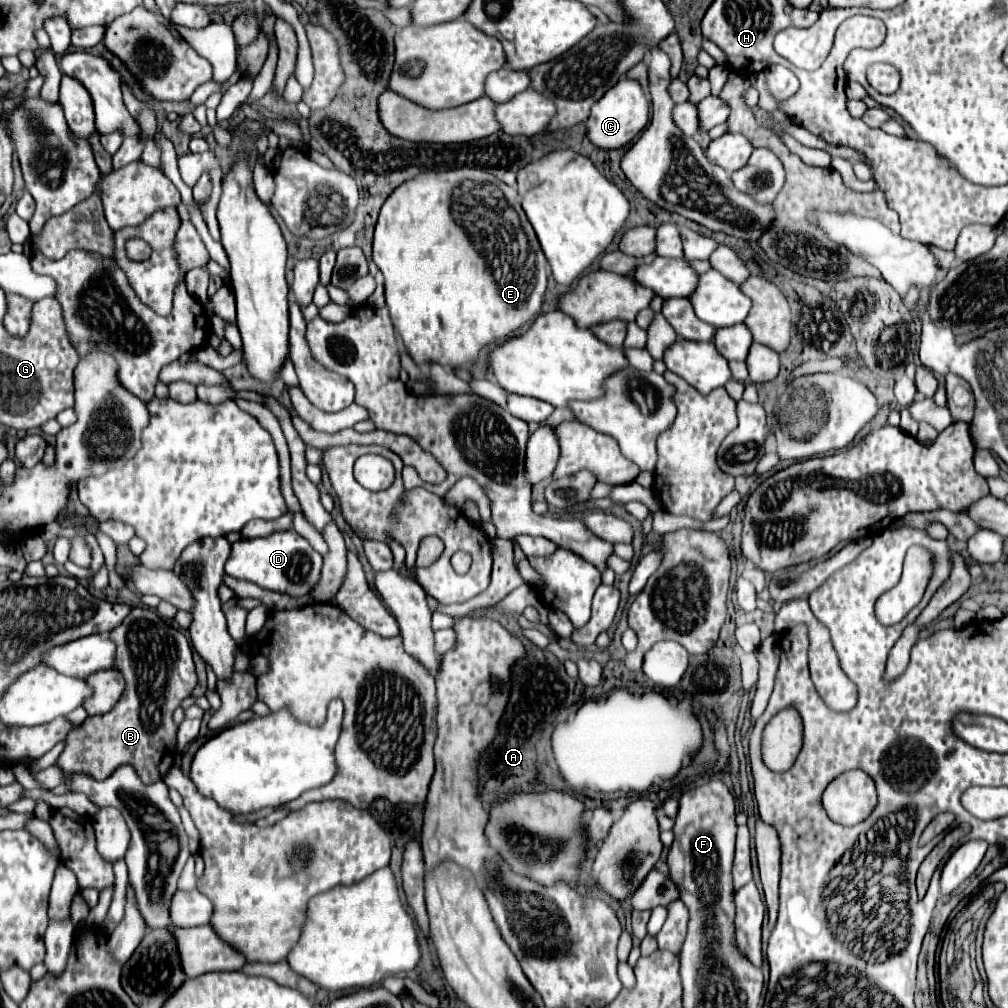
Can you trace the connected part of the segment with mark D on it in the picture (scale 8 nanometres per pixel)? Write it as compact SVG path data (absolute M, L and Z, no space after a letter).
M276 531L268 537L240 539L232 543L232 553L224 569L230 577L252 581L264 589L280 591L290 597L306 597L320 581L322 555L314 551L310 543L296 531Z

